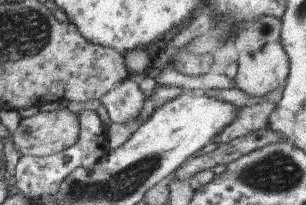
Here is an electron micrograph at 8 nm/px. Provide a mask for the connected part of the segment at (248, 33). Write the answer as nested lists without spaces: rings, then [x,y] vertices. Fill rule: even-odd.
[[[260,16],[246,24],[246,28],[232,39],[231,58],[238,62],[234,88],[248,95],[265,96],[286,82],[290,68],[288,54],[280,42],[282,22],[271,16]]]

